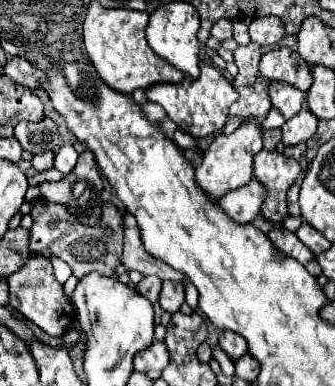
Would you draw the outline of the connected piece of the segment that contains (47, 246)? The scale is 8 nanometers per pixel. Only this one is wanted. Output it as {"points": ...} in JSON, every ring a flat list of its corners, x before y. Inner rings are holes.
{"points":[[37,199,33,203,31,209,31,217,33,217,33,227,31,227,31,241,29,241,29,249,35,255,57,255,61,257,73,271,75,277,83,277,91,271,97,271,101,275,113,277,117,265,121,265,121,251,123,251,123,213,113,205,113,203,105,203,103,205,103,219,105,219,105,227,111,229,111,235,105,235,103,231,103,223,95,225,95,227,87,227,81,225,69,211,65,205,57,205,51,203,47,199]]}

